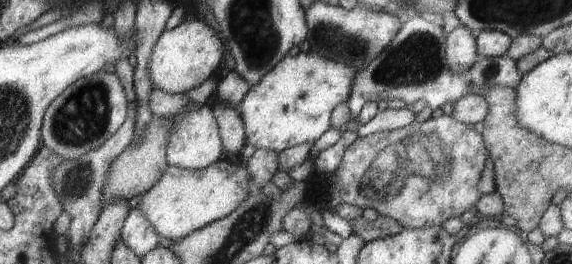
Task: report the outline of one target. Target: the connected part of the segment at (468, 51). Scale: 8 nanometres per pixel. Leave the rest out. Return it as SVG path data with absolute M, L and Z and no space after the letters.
M457 26L445 35L445 61L449 71L456 75L469 71L477 61L475 34L467 27Z

